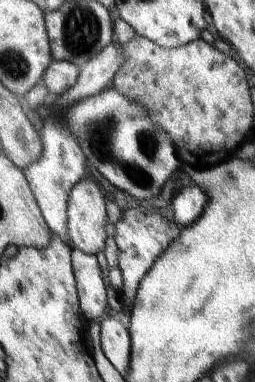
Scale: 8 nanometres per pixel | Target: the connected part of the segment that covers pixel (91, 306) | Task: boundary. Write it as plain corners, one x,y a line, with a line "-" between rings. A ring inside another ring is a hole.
72,248
71,253
82,317
87,322
92,322
108,309
102,272
96,255
86,254
76,248

